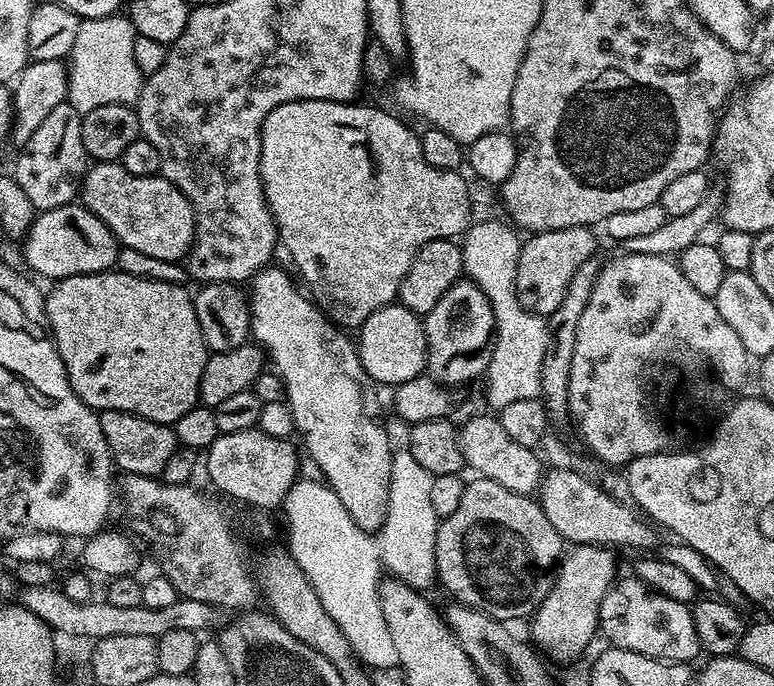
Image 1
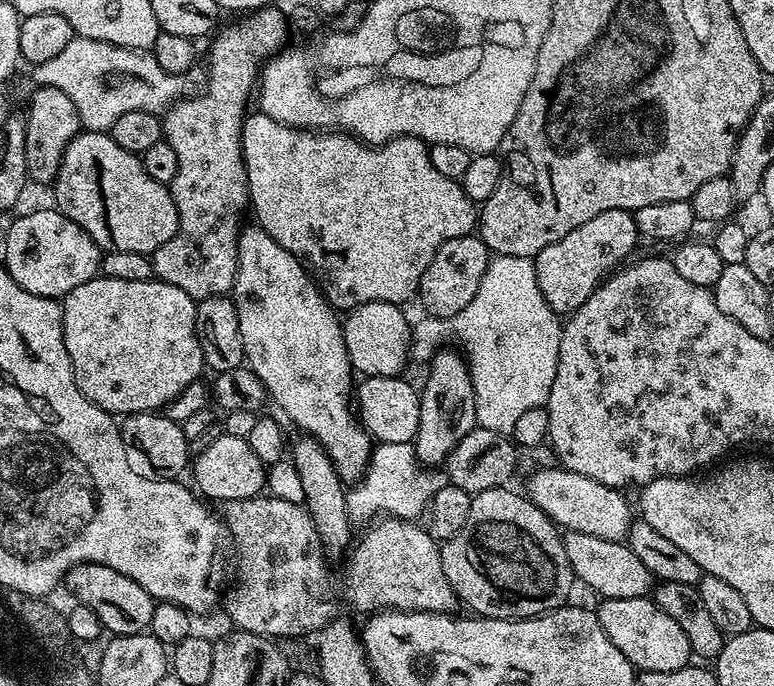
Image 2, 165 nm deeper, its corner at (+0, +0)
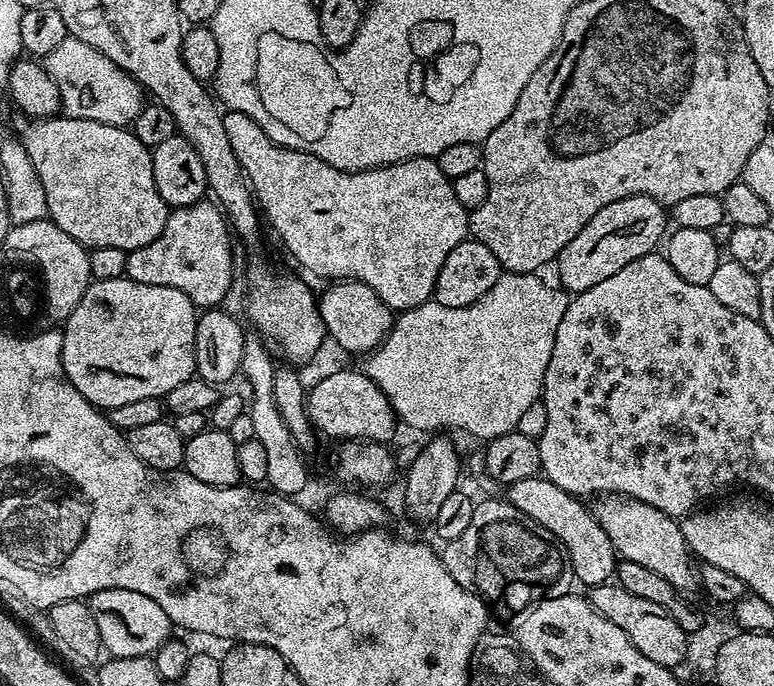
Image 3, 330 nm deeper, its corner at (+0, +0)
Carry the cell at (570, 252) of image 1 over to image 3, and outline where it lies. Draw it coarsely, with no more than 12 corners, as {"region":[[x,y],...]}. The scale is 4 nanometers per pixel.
{"region":[[665,205],[602,206],[556,255],[569,294],[657,251]]}

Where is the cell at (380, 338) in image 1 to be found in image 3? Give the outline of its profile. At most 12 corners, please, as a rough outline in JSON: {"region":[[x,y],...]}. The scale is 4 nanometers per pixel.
{"region":[[357,280],[318,296],[327,339],[348,352],[380,347],[393,309]]}

